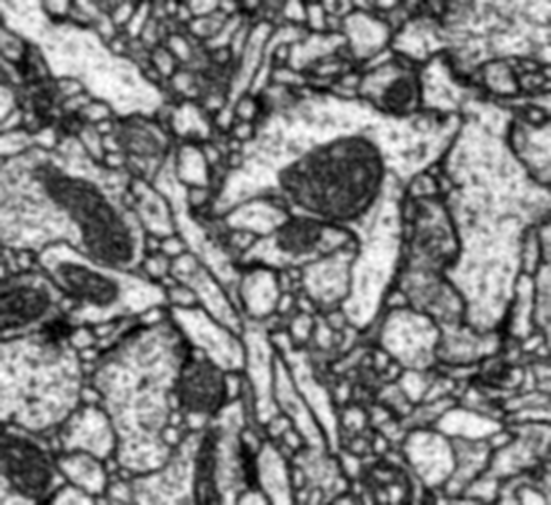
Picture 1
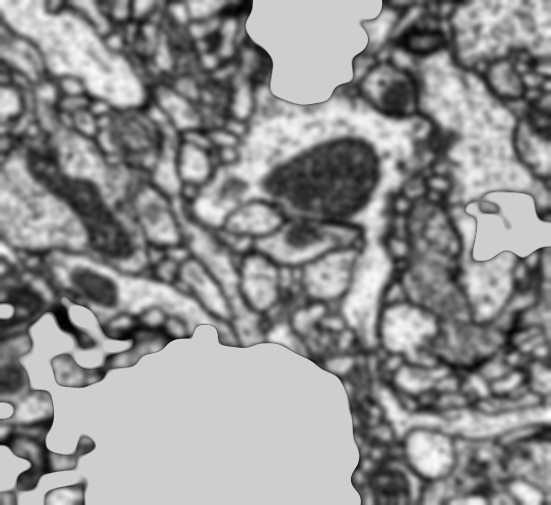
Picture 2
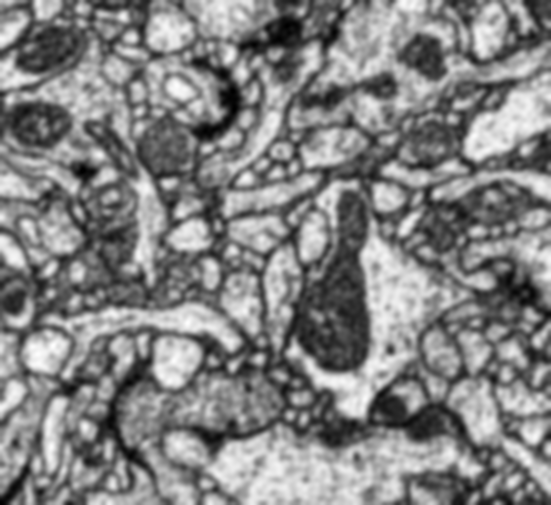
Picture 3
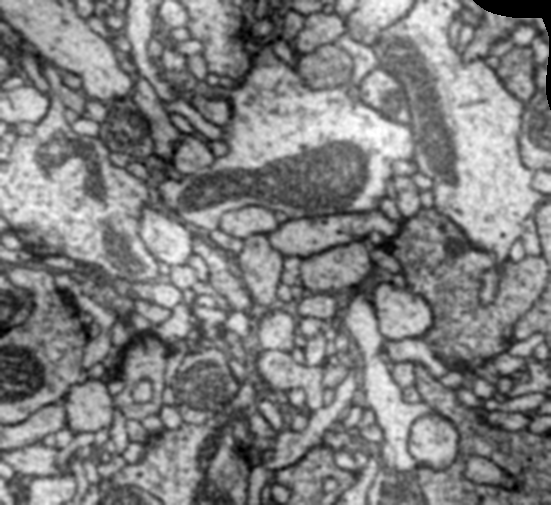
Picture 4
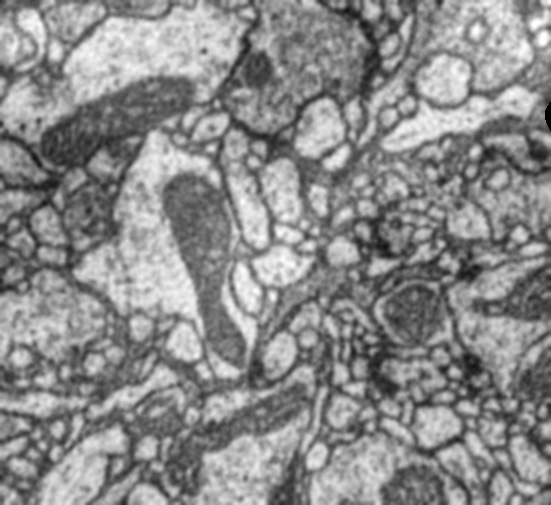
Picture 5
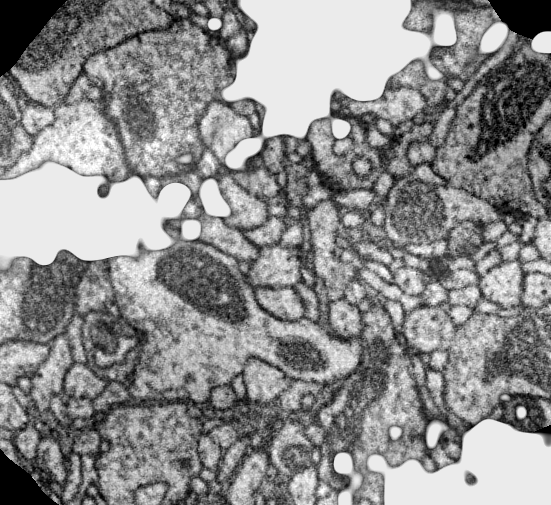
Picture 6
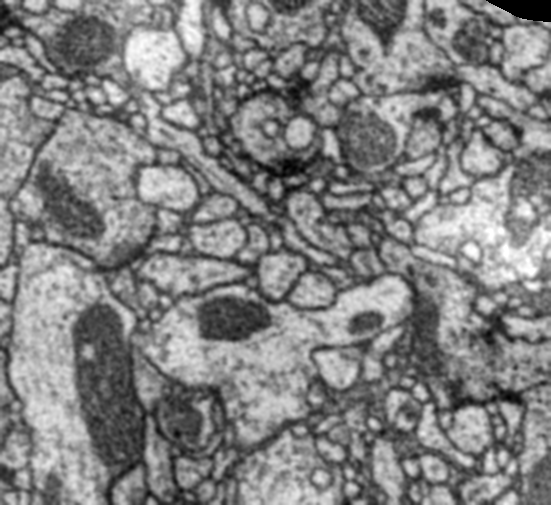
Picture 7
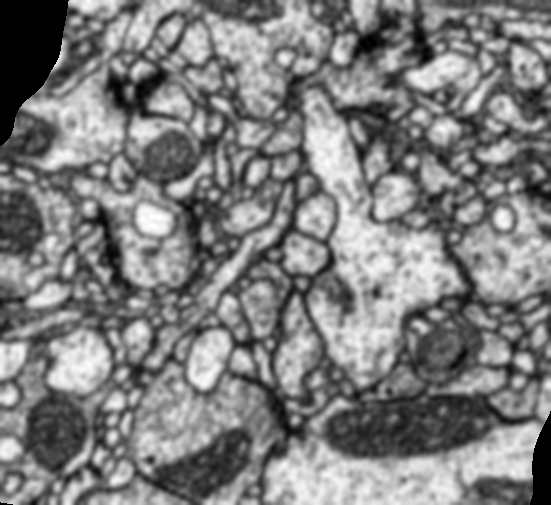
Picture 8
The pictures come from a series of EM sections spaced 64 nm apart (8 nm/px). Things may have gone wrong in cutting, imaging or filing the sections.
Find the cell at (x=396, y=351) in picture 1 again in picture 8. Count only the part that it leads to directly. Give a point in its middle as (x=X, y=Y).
(x=208, y=356)

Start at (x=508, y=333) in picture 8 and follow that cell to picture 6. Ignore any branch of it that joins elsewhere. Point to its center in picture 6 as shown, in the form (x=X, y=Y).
(x=76, y=407)

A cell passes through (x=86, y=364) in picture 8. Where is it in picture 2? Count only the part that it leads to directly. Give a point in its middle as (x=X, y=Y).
(x=432, y=455)

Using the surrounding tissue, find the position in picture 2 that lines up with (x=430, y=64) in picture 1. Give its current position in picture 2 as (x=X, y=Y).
(x=430, y=64)

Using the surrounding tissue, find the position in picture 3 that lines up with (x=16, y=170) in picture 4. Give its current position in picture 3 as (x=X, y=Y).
(x=423, y=24)

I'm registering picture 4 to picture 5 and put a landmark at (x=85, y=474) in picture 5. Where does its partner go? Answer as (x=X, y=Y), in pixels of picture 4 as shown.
(x=70, y=45)

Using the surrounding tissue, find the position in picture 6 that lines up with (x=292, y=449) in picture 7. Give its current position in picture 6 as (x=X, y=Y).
(x=176, y=423)

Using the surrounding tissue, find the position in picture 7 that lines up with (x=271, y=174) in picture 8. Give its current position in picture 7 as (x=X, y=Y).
(x=354, y=244)

